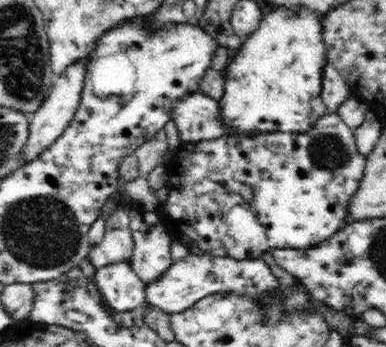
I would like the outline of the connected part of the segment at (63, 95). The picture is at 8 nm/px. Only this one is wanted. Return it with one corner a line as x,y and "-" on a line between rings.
87,58
81,59
66,67
65,71
56,77
50,96
46,96
42,106
32,114
32,121
29,122
28,138
19,154
21,165
38,159
38,156
46,152
72,122
79,105
79,94
82,92
86,60

